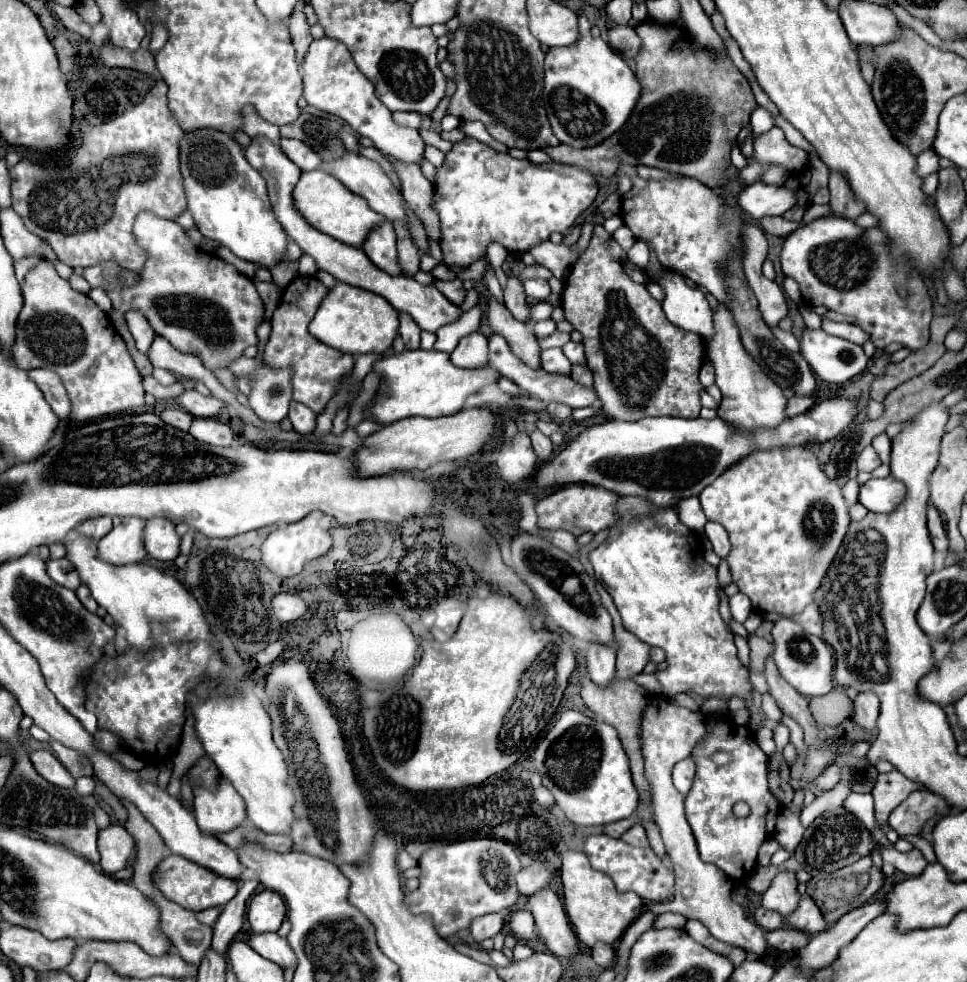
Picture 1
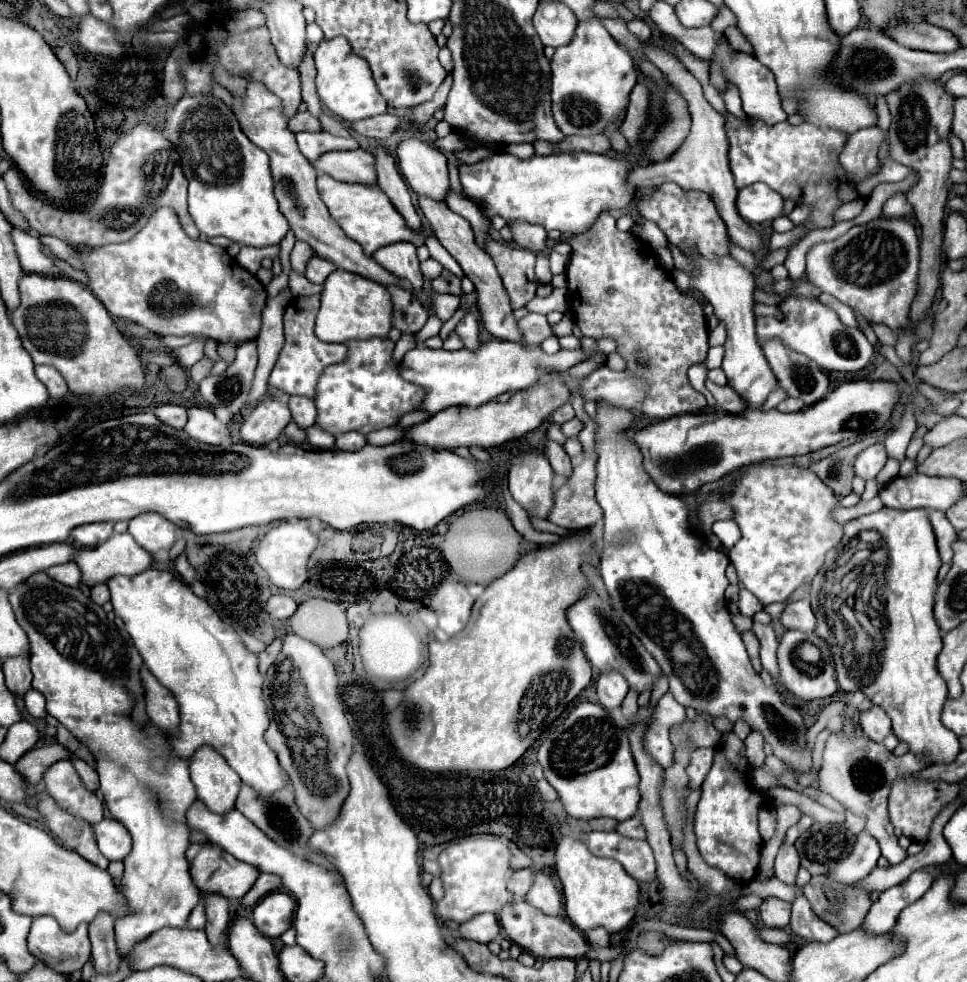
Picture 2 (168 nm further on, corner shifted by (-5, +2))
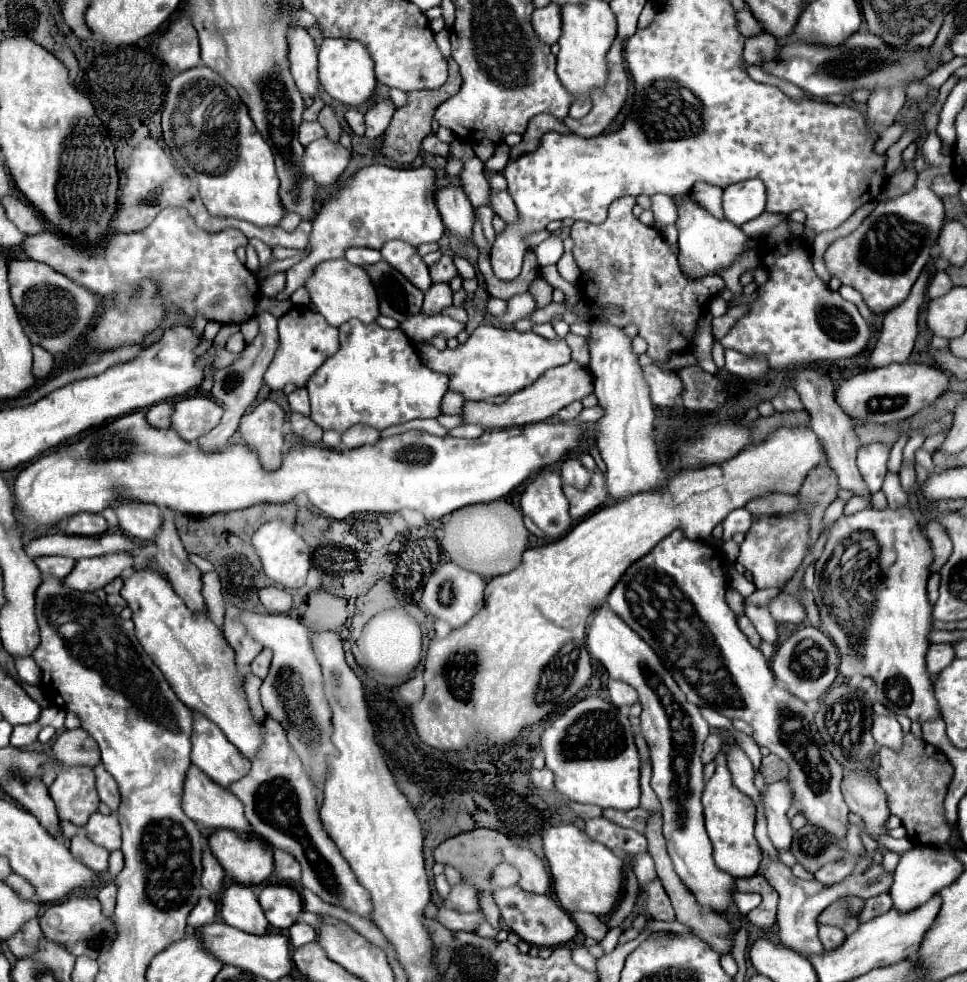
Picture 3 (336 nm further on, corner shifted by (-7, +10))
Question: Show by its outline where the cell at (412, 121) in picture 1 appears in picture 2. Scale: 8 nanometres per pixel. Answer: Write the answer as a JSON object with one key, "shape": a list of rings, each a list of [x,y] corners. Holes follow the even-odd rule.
{"shape":[[[380,114],[374,118],[366,118],[366,120],[358,120],[352,122],[354,130],[366,138],[384,142],[386,138],[390,138],[402,124],[402,118],[394,116],[394,114]]]}

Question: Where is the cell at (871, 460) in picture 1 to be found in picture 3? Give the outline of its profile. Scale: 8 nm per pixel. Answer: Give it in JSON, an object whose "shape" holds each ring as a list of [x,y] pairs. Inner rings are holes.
{"shape":[[[868,444],[858,450],[858,468],[872,494],[882,488],[888,454],[890,454],[890,448],[886,448],[884,444]]]}

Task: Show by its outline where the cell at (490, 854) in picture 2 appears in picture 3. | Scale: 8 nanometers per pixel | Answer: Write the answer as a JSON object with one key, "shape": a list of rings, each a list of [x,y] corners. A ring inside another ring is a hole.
{"shape":[[[462,880],[462,884],[458,884],[450,890],[446,904],[448,904],[448,908],[452,908],[456,912],[476,912],[478,910],[476,888],[472,884],[468,884],[466,880]]]}

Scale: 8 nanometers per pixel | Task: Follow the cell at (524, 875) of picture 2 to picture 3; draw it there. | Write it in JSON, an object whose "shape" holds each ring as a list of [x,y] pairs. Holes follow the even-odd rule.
{"shape":[[[498,864],[494,870],[492,870],[492,884],[496,887],[506,887],[518,884],[520,875],[518,871],[513,867],[508,867],[508,864]]]}

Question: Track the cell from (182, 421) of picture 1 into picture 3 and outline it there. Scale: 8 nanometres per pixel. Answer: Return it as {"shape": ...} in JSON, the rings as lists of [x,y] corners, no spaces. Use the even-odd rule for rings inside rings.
{"shape":[[[158,402],[146,410],[146,420],[154,428],[170,428],[170,414],[172,414],[172,402]]]}

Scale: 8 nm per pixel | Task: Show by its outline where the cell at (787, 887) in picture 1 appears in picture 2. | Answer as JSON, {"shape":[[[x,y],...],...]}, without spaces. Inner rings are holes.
{"shape":[[[782,844],[774,862],[774,870],[776,870],[776,878],[784,884],[796,884],[796,874],[800,868],[800,860],[798,860],[798,852],[794,846],[786,846]]]}

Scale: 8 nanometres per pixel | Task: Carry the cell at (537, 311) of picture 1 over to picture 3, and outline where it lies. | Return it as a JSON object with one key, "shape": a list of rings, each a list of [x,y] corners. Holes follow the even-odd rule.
{"shape":[[[490,297],[487,302],[488,312],[494,317],[501,316],[506,312],[507,302],[498,298]]]}

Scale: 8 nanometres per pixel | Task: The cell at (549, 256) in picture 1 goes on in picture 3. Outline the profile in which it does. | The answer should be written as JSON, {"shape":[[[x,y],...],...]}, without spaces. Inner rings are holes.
{"shape":[[[490,190],[490,206],[504,222],[514,222],[518,218],[518,210],[516,210],[508,190],[502,190],[502,192]]]}

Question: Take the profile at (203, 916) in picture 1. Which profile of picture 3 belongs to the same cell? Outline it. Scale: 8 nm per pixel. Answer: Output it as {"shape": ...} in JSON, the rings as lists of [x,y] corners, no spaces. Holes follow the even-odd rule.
{"shape":[[[200,898],[200,902],[194,906],[194,910],[188,916],[188,928],[200,928],[206,924],[212,924],[216,920],[216,904],[210,898]]]}

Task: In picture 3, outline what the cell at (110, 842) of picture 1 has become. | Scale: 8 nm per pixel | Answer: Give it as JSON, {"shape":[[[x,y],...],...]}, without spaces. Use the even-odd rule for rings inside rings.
{"shape":[[[94,812],[84,828],[86,828],[86,836],[90,842],[104,846],[106,850],[120,848],[120,822],[116,814],[104,816],[100,812]]]}

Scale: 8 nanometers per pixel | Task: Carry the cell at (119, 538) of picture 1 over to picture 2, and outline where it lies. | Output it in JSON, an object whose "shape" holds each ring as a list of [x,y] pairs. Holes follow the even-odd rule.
{"shape":[[[126,532],[114,534],[108,542],[92,550],[80,548],[74,562],[82,570],[82,582],[94,586],[98,582],[106,582],[116,574],[134,576],[144,572],[150,566],[152,556],[144,552],[144,548],[140,548],[136,540],[132,540],[132,536]]]}

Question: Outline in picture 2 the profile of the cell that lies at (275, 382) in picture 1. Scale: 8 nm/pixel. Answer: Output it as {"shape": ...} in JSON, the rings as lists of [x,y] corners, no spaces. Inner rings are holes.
{"shape":[[[270,396],[268,400],[262,400],[258,406],[254,406],[254,410],[246,416],[244,424],[240,426],[240,436],[248,444],[264,446],[276,440],[290,420],[288,396]]]}

